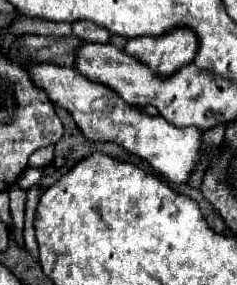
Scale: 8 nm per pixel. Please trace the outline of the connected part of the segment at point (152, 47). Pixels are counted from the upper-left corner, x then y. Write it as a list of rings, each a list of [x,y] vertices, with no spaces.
[[[187,28],[171,30],[165,36],[140,36],[129,39],[125,52],[135,56],[141,64],[151,66],[161,78],[179,72],[197,52],[197,38]]]

